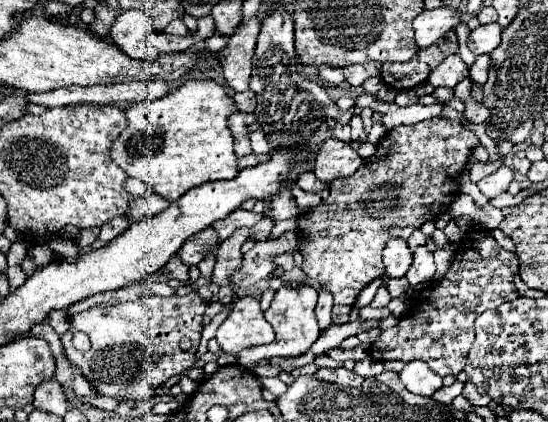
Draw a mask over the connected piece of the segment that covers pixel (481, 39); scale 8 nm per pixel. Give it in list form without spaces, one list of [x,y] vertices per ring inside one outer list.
[[[489,23],[489,25],[479,25],[475,31],[471,31],[469,35],[469,49],[475,55],[483,55],[483,53],[491,53],[501,41],[501,27],[497,23]]]

